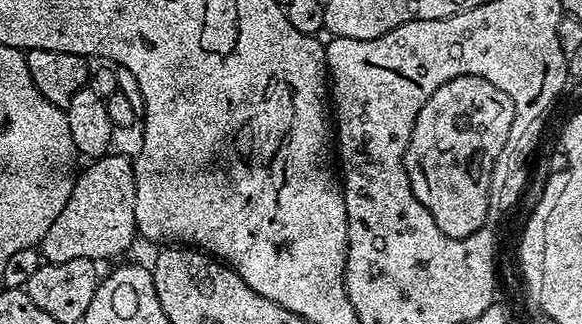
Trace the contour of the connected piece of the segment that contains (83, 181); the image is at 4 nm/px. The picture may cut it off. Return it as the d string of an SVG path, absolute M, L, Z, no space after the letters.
M115 152L104 155L101 158L95 159L88 164L88 168L82 173L75 175L72 183L72 191L70 192L70 200L66 200L66 205L63 206L62 212L58 212L58 216L54 219L54 224L50 224L50 229L46 231L46 236L39 244L39 251L44 262L65 262L66 260L82 260L90 259L95 262L102 262L108 258L114 258L124 253L132 244L133 240L137 239L138 231L136 228L136 217L134 216L134 192L136 191L136 175L135 165L133 161Z

